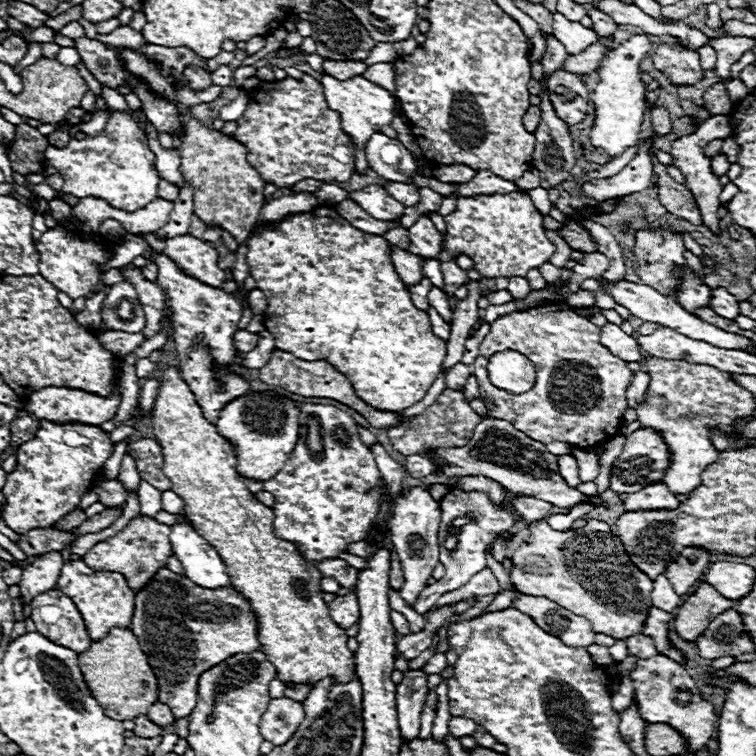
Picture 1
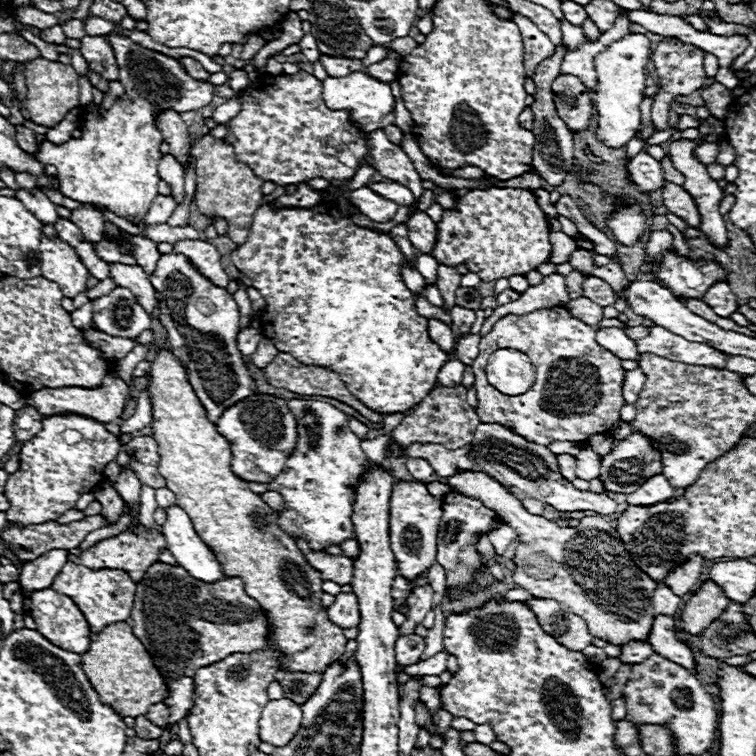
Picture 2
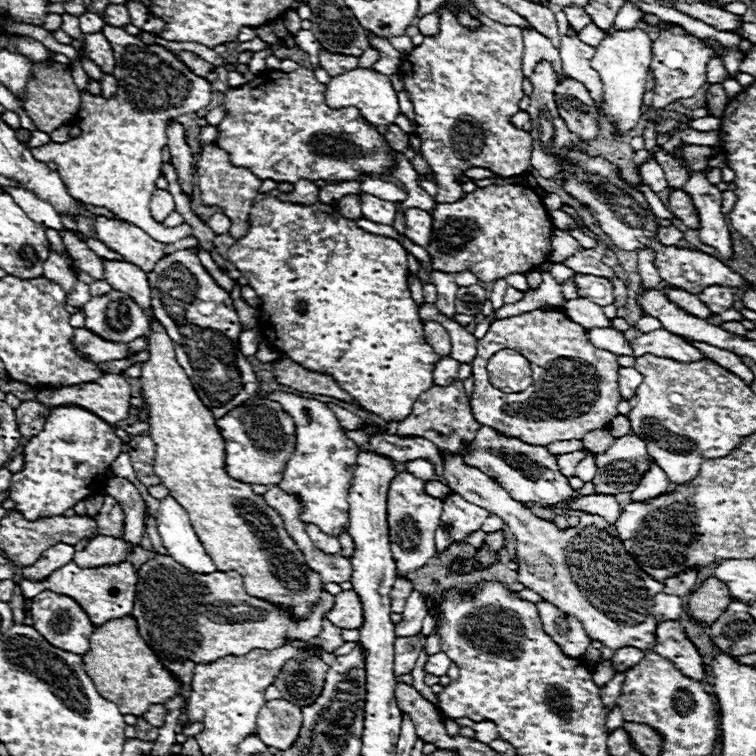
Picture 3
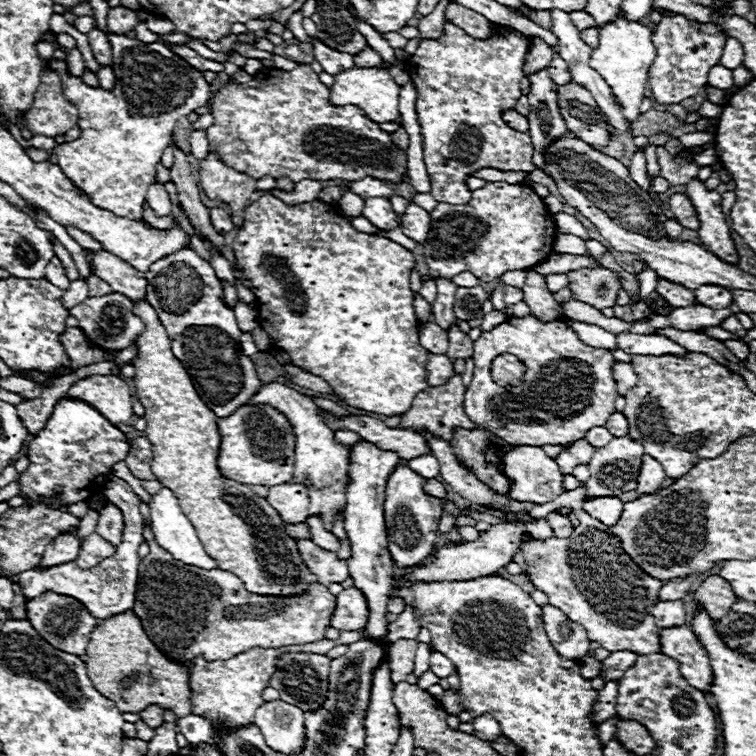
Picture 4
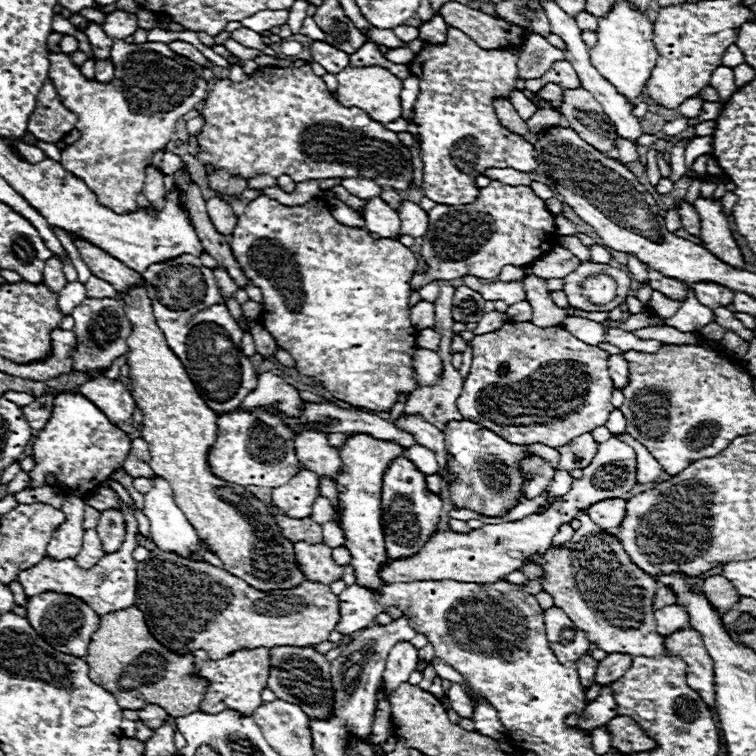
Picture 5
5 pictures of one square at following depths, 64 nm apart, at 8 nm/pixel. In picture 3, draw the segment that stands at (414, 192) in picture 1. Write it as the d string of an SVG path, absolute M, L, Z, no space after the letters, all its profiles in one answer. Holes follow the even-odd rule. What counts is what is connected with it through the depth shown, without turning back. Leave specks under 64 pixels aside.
M372 176L362 180L360 194L372 194L372 196L378 196L378 198L384 198L390 202L404 202L406 200L406 192L402 192L398 186L384 182L380 178L372 178Z

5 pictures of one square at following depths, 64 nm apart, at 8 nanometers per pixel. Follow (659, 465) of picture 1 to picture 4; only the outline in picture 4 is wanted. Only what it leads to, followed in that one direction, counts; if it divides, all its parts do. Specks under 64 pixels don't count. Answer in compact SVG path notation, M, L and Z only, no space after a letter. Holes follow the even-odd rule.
M628 436L612 438L612 442L598 448L592 456L592 462L588 464L590 478L584 484L586 500L602 496L620 496L624 492L630 492L632 480L636 480L640 472L642 452L642 446Z

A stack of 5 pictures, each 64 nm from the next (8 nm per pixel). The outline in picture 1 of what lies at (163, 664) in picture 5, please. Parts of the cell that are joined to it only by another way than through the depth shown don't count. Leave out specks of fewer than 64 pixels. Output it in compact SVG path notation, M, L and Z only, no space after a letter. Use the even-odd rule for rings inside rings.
M112 628L104 638L92 640L92 646L80 654L80 668L84 668L84 680L92 696L110 718L134 720L158 700L158 678L130 628Z

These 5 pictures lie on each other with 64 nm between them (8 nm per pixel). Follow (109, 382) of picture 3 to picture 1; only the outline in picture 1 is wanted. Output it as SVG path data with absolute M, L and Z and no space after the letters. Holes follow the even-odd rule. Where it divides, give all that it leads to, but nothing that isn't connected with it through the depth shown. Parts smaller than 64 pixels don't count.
M52 386L48 390L36 390L36 394L32 394L32 398L26 400L24 410L50 422L80 422L80 424L100 426L102 422L108 422L116 416L118 406L120 406L120 398L112 398L112 396L104 398L98 394L88 394L84 390L68 390L68 388Z

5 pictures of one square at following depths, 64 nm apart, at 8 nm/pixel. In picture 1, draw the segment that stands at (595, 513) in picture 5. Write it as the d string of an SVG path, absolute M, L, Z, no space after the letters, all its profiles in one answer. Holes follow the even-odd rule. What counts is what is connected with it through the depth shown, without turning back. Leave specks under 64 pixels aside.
M484 418L470 440L470 444L462 448L436 448L434 460L440 464L442 474L446 478L452 476L466 476L466 474L484 474L496 482L500 482L508 492L514 492L518 496L532 496L544 502L550 502L558 508L574 508L580 502L588 502L594 506L602 506L604 500L594 494L586 496L578 490L572 490L564 478L558 474L556 456L546 450L544 444L532 442L526 434L520 434L510 422L496 420L496 418Z

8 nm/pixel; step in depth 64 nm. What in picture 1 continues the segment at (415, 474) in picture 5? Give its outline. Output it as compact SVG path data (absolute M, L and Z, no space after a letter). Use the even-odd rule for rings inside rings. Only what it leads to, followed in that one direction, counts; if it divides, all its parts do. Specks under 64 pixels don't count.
M410 488L404 490L390 510L392 518L388 520L390 528L390 542L394 552L400 558L402 574L404 574L404 586L400 590L400 596L412 606L414 598L418 598L420 590L428 584L434 566L438 564L438 526L440 526L440 502L430 496L424 488Z

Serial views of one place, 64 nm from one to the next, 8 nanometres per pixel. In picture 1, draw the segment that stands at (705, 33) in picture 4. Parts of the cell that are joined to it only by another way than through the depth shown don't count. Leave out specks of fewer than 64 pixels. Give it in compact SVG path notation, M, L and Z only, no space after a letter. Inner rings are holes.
M660 44L652 60L654 66L676 86L692 86L704 78L700 54L680 44ZM656 106L652 110L652 128L658 136L666 136L672 132L672 120L668 118L668 110L664 106Z

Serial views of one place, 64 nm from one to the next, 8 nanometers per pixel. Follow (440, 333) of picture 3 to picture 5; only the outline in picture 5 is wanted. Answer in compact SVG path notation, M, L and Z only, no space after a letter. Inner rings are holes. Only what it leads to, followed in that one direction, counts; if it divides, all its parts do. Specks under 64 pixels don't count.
M426 328L426 330L422 330L422 332L418 332L418 334L416 334L416 346L418 346L418 348L436 350L438 340L440 340L440 336L438 336L432 328Z

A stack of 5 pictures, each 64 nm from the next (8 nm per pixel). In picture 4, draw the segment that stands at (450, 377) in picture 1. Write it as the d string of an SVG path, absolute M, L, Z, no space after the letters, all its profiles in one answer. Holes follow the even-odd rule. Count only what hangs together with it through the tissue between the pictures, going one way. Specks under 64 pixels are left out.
M428 354L426 376L428 376L430 386L444 384L452 376L452 372L454 372L454 368L452 368L452 360L448 356L444 356L444 354Z

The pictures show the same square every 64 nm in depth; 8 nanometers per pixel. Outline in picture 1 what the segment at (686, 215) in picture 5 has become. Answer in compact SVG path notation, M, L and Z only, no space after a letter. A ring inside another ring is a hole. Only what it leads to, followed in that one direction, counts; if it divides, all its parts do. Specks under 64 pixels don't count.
M652 154L652 160L656 162L656 176L660 178L660 182L658 182L658 198L660 198L660 202L664 204L664 208L666 208L670 214L678 216L678 218L688 220L688 222L694 224L694 226L702 224L702 216L700 216L700 210L698 210L698 206L696 206L696 200L694 200L692 192L690 192L684 184L674 182L674 180L666 174L664 164L660 164L654 154Z

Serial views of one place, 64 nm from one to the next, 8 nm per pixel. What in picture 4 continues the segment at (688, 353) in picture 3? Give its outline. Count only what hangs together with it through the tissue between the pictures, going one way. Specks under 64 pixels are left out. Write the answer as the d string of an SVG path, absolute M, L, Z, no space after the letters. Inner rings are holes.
M620 332L616 334L616 344L628 354L650 354L650 356L660 356L660 354L684 354L686 350L678 346L676 342L664 338L664 336L654 336L654 334L632 334L632 332Z

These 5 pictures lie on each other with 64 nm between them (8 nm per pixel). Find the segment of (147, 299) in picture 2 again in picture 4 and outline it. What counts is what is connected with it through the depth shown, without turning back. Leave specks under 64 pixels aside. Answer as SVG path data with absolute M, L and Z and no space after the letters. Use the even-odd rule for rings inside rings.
M86 250L86 258L98 278L110 284L114 292L120 292L132 300L146 296L146 278L136 268L128 266L124 260L108 254L108 252L92 252Z

